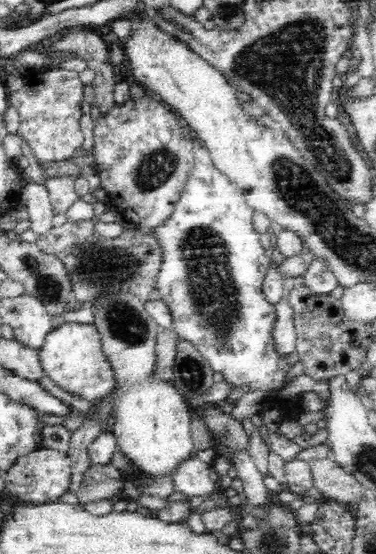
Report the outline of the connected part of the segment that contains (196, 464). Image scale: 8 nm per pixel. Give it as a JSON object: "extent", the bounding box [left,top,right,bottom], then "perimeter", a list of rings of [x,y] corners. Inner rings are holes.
{"extent":[171,450,218,498],"perimeter":[[[196,450],[182,459],[174,471],[171,473],[175,485],[175,491],[193,498],[200,496],[209,497],[212,493],[217,492],[218,487],[210,479],[209,470],[212,465],[200,461]]]}

